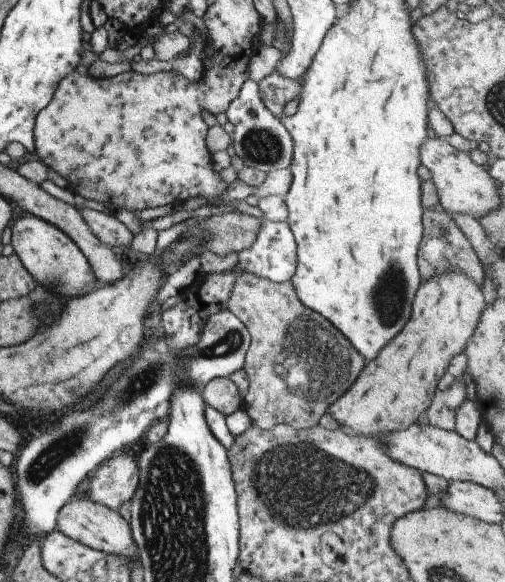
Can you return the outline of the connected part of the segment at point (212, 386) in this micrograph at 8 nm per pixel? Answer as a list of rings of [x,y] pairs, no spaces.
[[[225,377],[211,379],[201,388],[203,400],[207,407],[214,408],[223,416],[230,415],[237,409],[243,408],[239,400],[239,392],[235,384]]]

